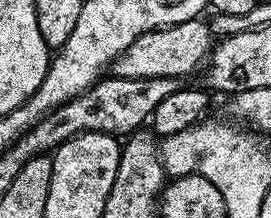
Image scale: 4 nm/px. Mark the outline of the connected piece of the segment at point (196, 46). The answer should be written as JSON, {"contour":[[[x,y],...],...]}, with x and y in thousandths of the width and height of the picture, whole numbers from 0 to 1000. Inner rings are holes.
{"contour":[[[738,87],[675,96],[509,161],[509,179],[494,179],[494,197],[480,197],[480,216],[450,234],[450,252],[413,275],[410,349],[465,362],[675,362],[701,349],[723,312],[734,321],[764,284],[790,220],[790,156],[745,101]]]}

